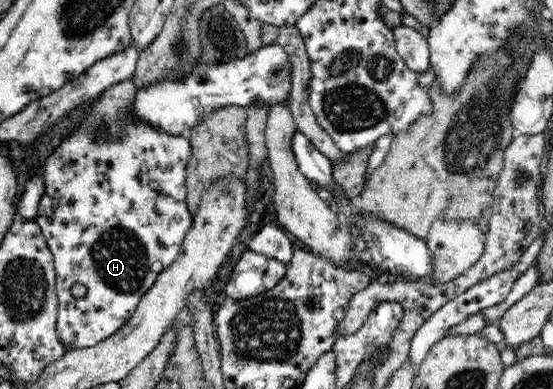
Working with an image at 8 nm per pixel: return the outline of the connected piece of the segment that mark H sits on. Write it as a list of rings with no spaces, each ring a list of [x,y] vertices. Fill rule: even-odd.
[[[132,80],[122,81],[122,84],[113,84],[106,89],[104,96],[96,101],[90,108],[88,116],[84,116],[80,128],[74,132],[74,136],[66,138],[46,160],[44,169],[44,196],[40,198],[35,221],[41,226],[43,237],[53,254],[53,264],[56,272],[56,295],[58,295],[58,314],[56,316],[56,331],[58,337],[69,349],[89,349],[96,346],[105,338],[112,337],[124,326],[128,319],[136,312],[142,296],[155,286],[158,276],[167,267],[170,267],[182,250],[183,239],[193,220],[193,215],[187,206],[187,188],[185,175],[188,162],[191,158],[191,143],[180,136],[168,135],[160,131],[156,126],[150,126],[149,122],[142,122],[141,118],[135,118],[131,112],[132,103],[135,101],[138,87]],[[81,283],[86,287],[84,297],[76,298],[70,293],[72,285]]]

